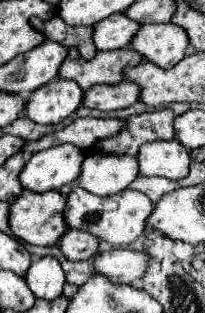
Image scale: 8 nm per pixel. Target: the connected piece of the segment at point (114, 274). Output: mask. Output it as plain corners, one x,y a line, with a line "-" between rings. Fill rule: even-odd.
111,248
99,252
93,260
95,274
107,276
115,284
131,284
133,280
143,278
147,266
145,252
133,252
129,248

